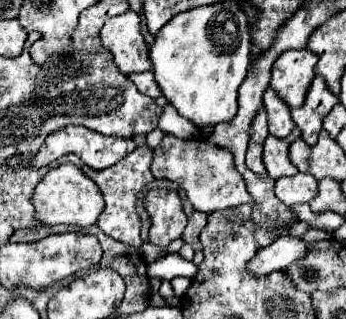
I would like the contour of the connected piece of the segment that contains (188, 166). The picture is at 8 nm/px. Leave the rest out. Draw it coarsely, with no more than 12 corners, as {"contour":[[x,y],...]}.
{"contour":[[165,135],[153,177],[203,213],[251,203],[225,147]]}

